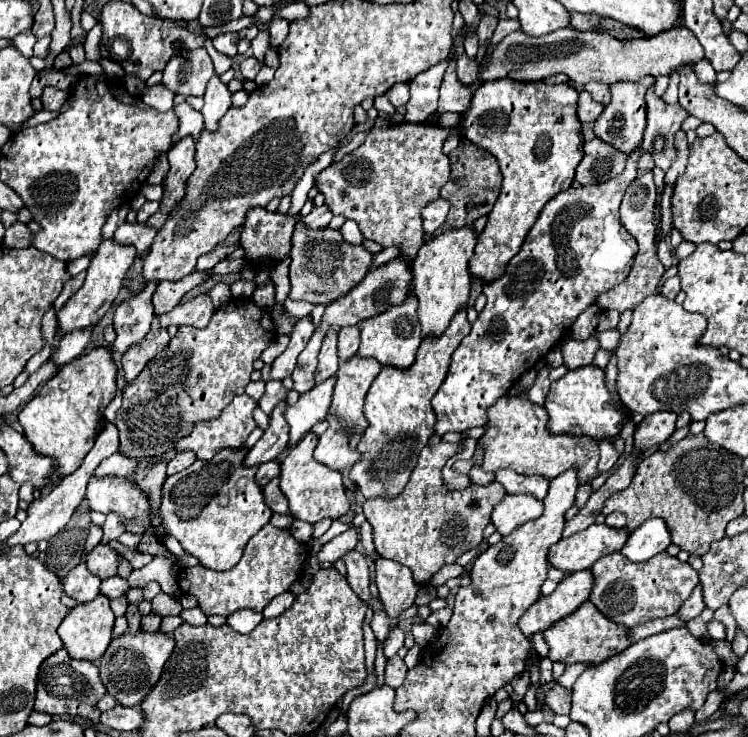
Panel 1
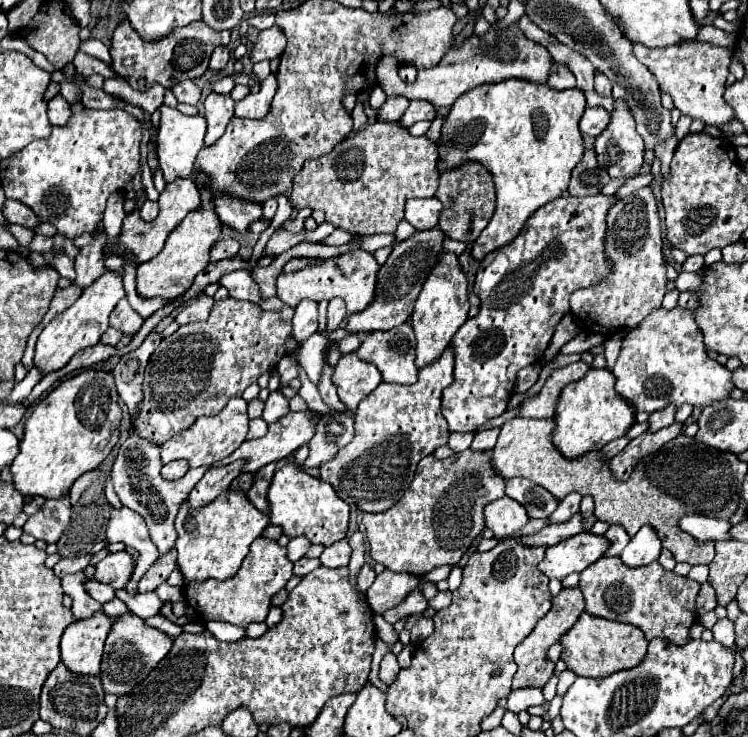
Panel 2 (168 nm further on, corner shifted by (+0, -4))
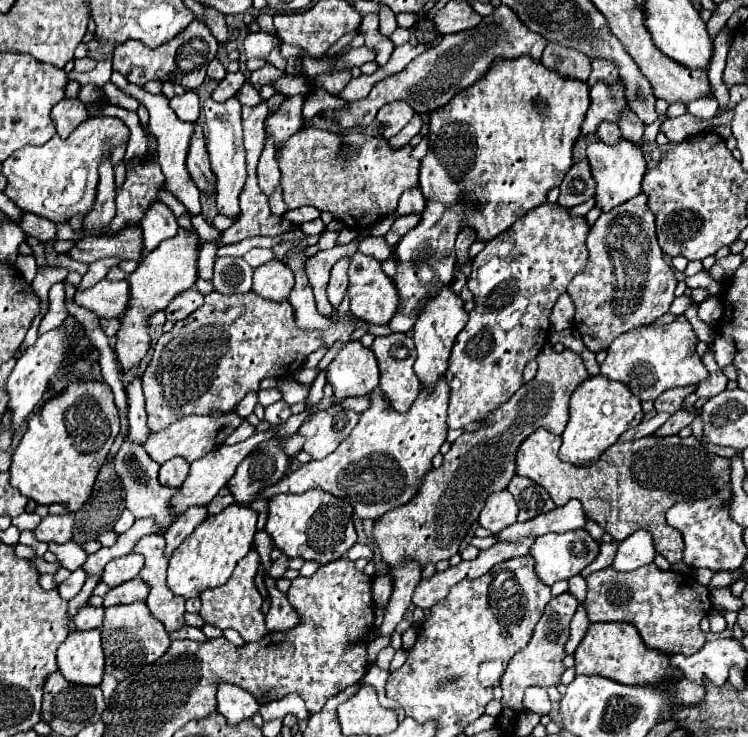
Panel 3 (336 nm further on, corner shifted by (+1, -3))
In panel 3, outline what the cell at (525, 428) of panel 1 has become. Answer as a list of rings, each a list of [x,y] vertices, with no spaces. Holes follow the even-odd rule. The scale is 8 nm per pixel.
[[[537,428],[517,450],[515,474],[527,476],[543,486],[557,506],[565,506],[571,498],[577,498],[583,504],[585,514],[619,542],[639,528],[649,530],[653,534],[655,550],[671,564],[677,564],[683,558],[683,536],[667,524],[667,510],[679,500],[699,500],[717,494],[729,484],[731,474],[731,460],[717,456],[711,450],[705,454],[705,446],[695,436],[683,440],[679,436],[647,436],[625,444],[613,444],[589,466],[561,462],[557,450],[559,436],[547,428]]]

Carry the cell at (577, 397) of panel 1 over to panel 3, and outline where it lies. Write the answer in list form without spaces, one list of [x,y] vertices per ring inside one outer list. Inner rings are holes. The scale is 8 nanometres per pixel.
[[[589,376],[579,384],[569,400],[569,422],[563,432],[563,444],[559,448],[559,458],[575,466],[591,464],[599,458],[599,452],[607,450],[617,438],[641,422],[643,411],[639,397],[633,396],[623,382],[613,382],[607,376]]]

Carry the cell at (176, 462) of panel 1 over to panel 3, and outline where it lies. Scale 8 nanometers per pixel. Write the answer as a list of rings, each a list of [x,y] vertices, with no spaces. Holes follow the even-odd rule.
[[[171,458],[167,460],[161,470],[159,470],[159,482],[163,486],[171,486],[171,488],[179,488],[183,484],[183,480],[187,478],[189,472],[189,462],[183,458]]]

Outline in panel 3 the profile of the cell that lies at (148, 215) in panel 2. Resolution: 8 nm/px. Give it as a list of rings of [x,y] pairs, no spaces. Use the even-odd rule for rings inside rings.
[[[153,202],[141,220],[141,228],[143,228],[143,248],[151,252],[165,238],[173,238],[179,226],[175,222],[175,214],[171,212],[171,208],[167,208],[163,202]]]

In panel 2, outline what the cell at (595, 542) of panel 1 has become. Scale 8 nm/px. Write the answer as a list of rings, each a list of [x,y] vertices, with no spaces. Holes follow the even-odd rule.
[[[580,533],[560,541],[554,547],[546,549],[544,559],[540,561],[538,569],[548,579],[564,579],[570,573],[580,573],[594,561],[598,561],[604,551],[608,549],[608,539],[594,535],[594,533]]]

